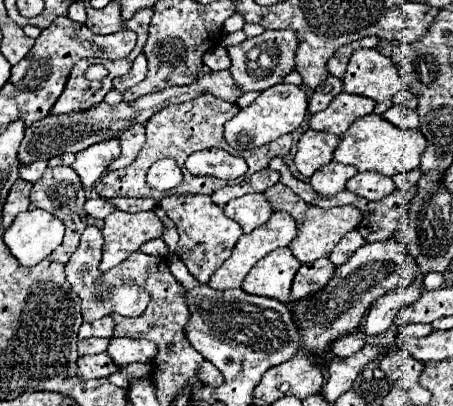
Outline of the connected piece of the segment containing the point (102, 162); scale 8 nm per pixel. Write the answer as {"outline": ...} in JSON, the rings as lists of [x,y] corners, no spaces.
{"outline":[[[106,140],[76,154],[72,168],[80,174],[84,188],[92,188],[112,160],[120,156],[120,140]]]}

